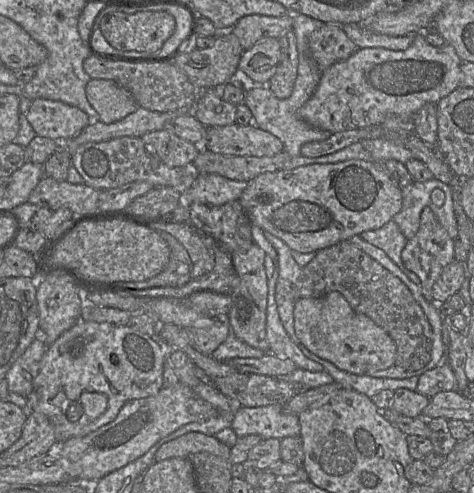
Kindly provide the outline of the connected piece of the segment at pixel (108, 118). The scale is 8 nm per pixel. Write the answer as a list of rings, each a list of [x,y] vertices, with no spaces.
[[[91,78],[85,91],[100,121],[106,124],[122,120],[139,107],[133,95],[113,80]]]

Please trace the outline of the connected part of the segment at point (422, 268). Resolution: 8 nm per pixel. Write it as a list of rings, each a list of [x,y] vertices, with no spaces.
[[[425,207],[420,216],[420,225],[417,233],[408,239],[401,253],[401,259],[406,269],[415,273],[420,282],[420,291],[427,301],[432,301],[433,284],[442,270],[454,260],[454,240],[447,230],[437,221],[433,211]]]

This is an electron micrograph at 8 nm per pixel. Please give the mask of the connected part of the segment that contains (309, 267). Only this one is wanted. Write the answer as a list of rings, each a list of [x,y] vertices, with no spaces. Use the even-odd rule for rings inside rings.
[[[349,239],[316,252],[316,256],[302,268],[294,283],[294,303],[300,298],[318,298],[333,291],[342,294],[354,311],[366,315],[389,334],[396,345],[395,365],[414,371],[422,369],[429,363],[432,354],[433,329],[423,309],[399,278],[351,243]]]

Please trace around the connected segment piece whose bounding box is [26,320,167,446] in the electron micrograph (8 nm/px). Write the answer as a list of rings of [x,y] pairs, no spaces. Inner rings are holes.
[[[78,320],[47,346],[33,380],[33,391],[26,398],[27,412],[39,412],[49,419],[58,446],[71,438],[86,436],[112,422],[126,402],[156,395],[163,388],[166,355],[166,348],[157,337],[128,325]],[[83,392],[105,394],[107,409],[91,422],[85,414],[77,422],[71,422],[65,415],[66,404],[62,401],[77,401]]]

